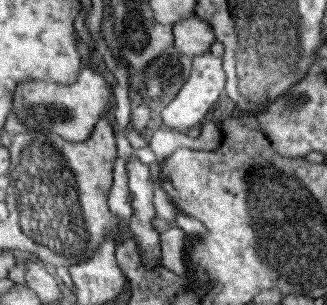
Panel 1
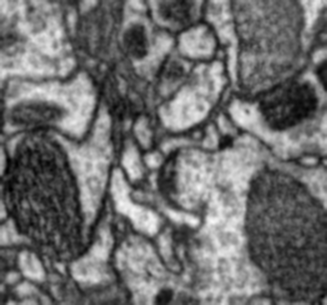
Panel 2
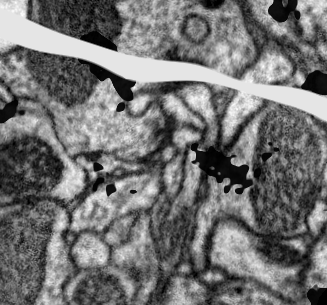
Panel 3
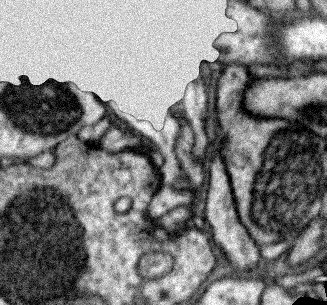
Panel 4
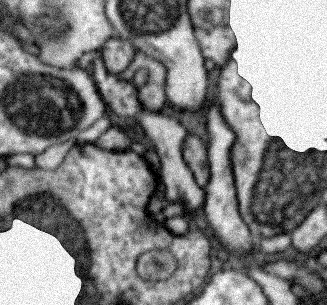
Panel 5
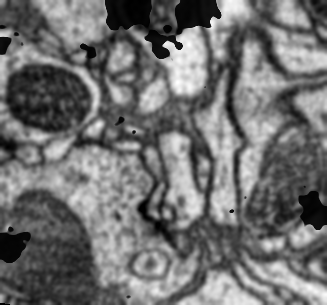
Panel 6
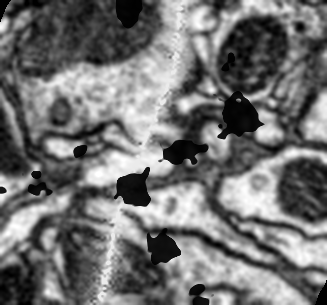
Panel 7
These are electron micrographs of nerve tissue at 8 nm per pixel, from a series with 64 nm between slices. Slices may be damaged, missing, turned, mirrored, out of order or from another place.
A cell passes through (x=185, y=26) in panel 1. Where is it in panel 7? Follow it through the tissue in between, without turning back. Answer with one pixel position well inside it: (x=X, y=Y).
(x=266, y=131)

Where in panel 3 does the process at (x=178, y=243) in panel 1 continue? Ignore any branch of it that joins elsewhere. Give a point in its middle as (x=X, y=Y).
(x=196, y=28)

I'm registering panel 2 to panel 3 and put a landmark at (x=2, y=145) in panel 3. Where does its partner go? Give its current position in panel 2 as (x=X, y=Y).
(x=317, y=116)

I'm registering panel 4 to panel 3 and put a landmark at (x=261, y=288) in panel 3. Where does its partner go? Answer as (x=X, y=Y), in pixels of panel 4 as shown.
(x=300, y=75)

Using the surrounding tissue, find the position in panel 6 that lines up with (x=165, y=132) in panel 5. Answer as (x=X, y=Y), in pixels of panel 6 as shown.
(x=166, y=132)

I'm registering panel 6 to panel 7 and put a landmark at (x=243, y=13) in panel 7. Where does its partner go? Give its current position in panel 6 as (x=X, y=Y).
(x=14, y=120)

